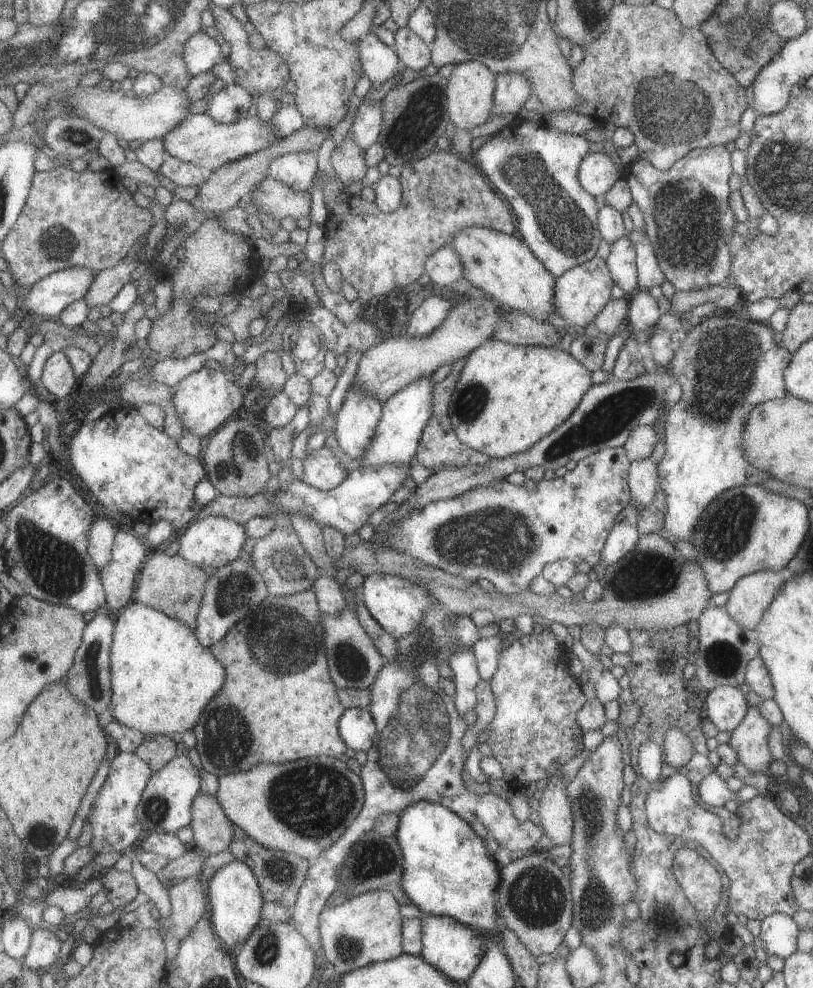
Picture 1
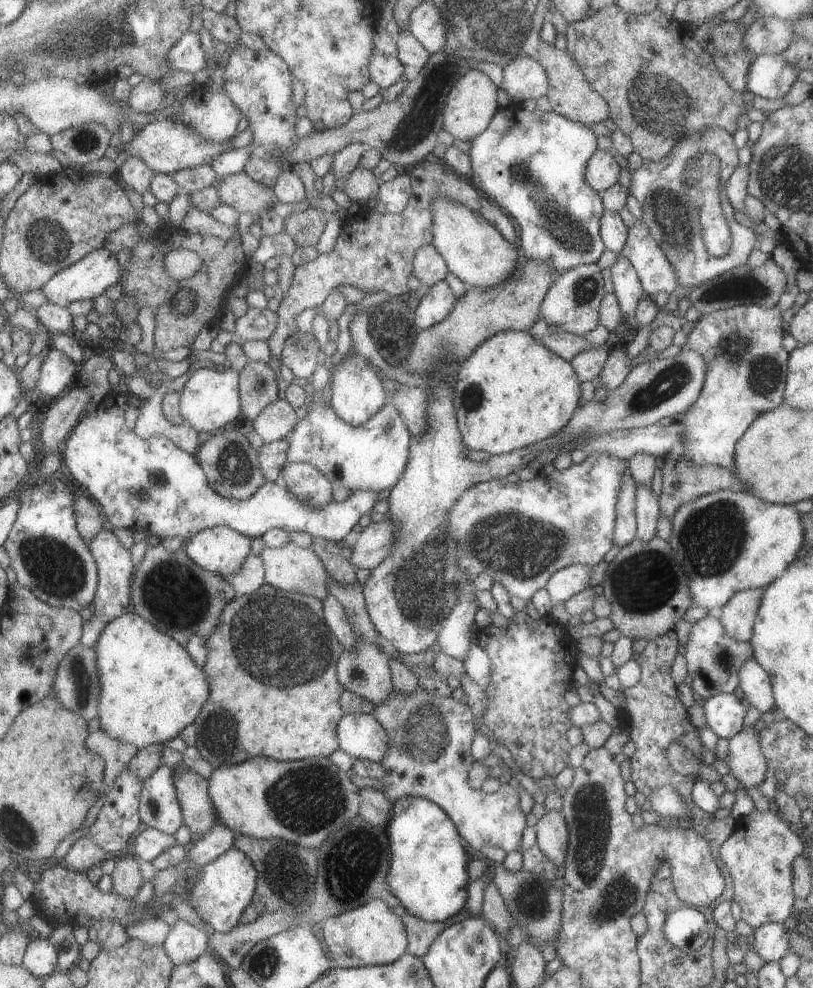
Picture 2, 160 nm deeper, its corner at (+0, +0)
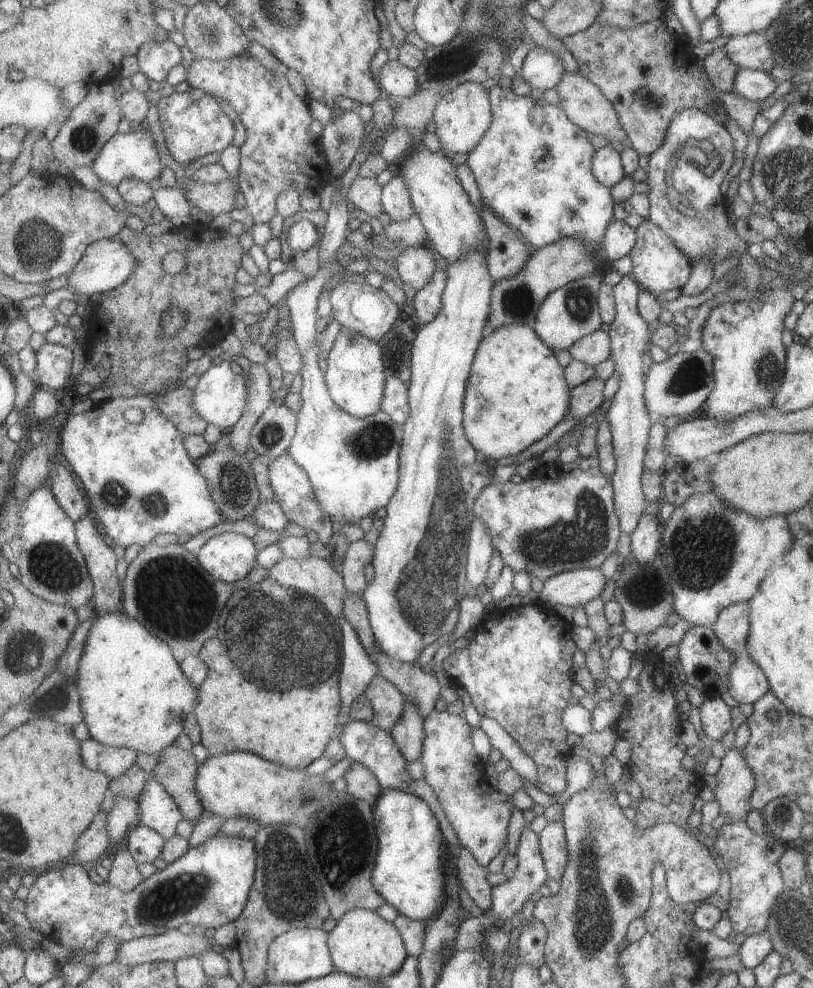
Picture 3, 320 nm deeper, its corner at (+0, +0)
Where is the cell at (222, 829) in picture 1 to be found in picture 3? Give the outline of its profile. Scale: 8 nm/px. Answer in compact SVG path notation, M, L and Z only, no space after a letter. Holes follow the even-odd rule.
M173 745L163 750L153 771L155 778L182 808L184 819L189 821L199 821L205 810L195 786L199 768L199 762L193 752Z

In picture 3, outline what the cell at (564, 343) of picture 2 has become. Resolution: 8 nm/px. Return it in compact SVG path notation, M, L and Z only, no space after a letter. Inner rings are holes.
M601 329L595 330L594 333L575 340L567 348L567 352L571 355L572 360L594 367L610 357L609 336Z

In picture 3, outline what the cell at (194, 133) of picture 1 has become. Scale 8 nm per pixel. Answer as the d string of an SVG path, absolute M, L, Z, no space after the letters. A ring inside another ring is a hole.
M150 130L138 132L127 132L126 134L117 134L101 152L97 162L93 164L92 169L97 177L112 187L119 187L125 178L139 178L145 182L152 183L158 178L165 169L163 162L159 159L159 154L155 149L153 134Z

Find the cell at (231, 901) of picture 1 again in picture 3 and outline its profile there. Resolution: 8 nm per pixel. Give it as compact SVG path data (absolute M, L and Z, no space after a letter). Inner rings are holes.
M216 833L203 844L193 846L177 862L157 871L129 893L119 890L110 882L93 882L89 878L88 869L89 866L80 863L47 872L36 879L25 901L27 907L24 914L30 925L43 935L45 941L53 940L71 946L71 955L75 959L89 952L96 953L99 944L107 936L115 936L122 942L128 942L145 936L159 936L166 930L181 928L183 924L202 927L206 932L212 932L229 922L234 922L244 912L255 885L258 852L253 839Z

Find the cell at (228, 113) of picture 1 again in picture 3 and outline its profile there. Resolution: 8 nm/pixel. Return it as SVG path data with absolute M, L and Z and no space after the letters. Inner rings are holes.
M189 88L185 93L165 96L157 106L168 151L181 166L205 158L213 152L221 154L235 140L235 124L225 114L220 100L199 88Z

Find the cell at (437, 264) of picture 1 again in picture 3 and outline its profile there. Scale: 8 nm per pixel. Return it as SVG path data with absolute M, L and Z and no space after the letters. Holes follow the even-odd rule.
M423 246L400 252L396 262L400 280L416 292L426 288L437 272L437 262L432 252Z

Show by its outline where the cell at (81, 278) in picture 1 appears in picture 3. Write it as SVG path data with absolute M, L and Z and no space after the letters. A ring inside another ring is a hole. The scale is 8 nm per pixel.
M107 238L91 244L86 257L68 275L68 287L65 289L90 297L92 294L108 295L114 292L123 282L127 282L137 266L137 258L131 254L127 244L119 238Z

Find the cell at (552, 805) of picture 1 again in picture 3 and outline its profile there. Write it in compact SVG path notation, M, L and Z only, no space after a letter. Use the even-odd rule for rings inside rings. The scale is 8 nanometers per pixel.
M550 822L542 830L540 848L549 878L553 878L555 882L560 881L567 864L567 848L561 822Z

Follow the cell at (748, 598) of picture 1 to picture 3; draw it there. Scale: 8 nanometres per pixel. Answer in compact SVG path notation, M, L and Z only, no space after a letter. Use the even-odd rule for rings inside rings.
M747 602L729 604L719 612L716 623L710 626L723 644L735 657L746 653L747 634L749 632L749 616L747 616Z

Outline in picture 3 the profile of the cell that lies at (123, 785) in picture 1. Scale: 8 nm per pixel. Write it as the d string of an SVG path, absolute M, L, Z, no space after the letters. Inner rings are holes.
M117 795L112 811L109 813L109 834L111 834L112 844L125 840L129 832L141 824L140 816L140 798Z

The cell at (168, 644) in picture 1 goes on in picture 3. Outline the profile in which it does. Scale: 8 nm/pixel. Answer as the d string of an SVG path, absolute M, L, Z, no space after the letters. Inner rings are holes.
M124 611L94 616L95 622L77 675L90 737L111 747L126 747L139 753L159 755L185 733L187 716L196 711L200 689L195 688L191 678L187 678L172 649L139 620Z

